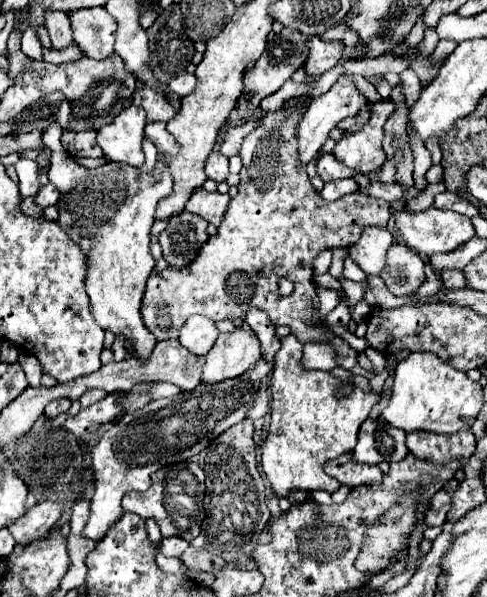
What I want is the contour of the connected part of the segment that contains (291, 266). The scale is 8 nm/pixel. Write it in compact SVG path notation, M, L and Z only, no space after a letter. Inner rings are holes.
M278 109L270 113L262 127L254 129L242 143L242 171L238 195L232 197L224 223L218 227L218 233L210 237L192 265L182 269L166 267L164 271L152 271L146 293L142 299L142 319L150 331L158 331L162 323L168 323L168 339L178 339L178 329L194 313L210 313L212 321L246 317L250 307L258 307L272 319L274 325L288 325L292 333L302 343L330 343L336 351L336 363L344 369L352 369L358 361L358 351L354 351L342 337L332 335L318 315L318 293L314 281L314 259L324 249L332 247L350 247L360 239L360 233L366 225L386 227L390 217L390 203L384 199L372 199L364 193L350 193L336 201L324 201L320 193L312 187L304 169L298 167L296 159L296 127L306 109ZM289 278L294 284L294 293L290 297L278 295L278 279Z

